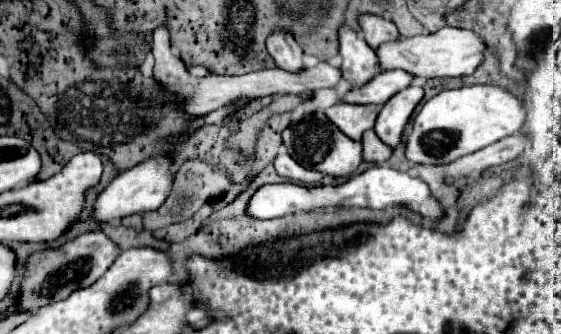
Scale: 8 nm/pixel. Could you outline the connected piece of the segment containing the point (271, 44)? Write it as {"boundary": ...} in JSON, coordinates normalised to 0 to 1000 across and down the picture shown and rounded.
{"boundary":[[[487,93],[476,117],[476,153],[508,213],[533,213],[537,195],[537,135],[515,93]]]}

